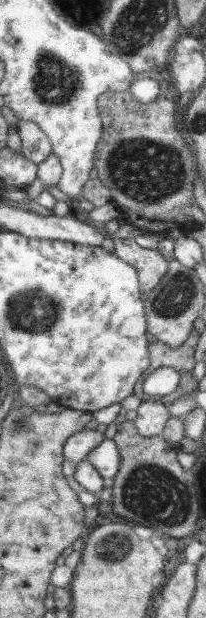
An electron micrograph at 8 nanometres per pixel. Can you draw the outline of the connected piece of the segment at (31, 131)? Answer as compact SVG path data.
M19 120L17 129L22 141L21 154L33 164L42 163L51 154L50 139L32 121Z

